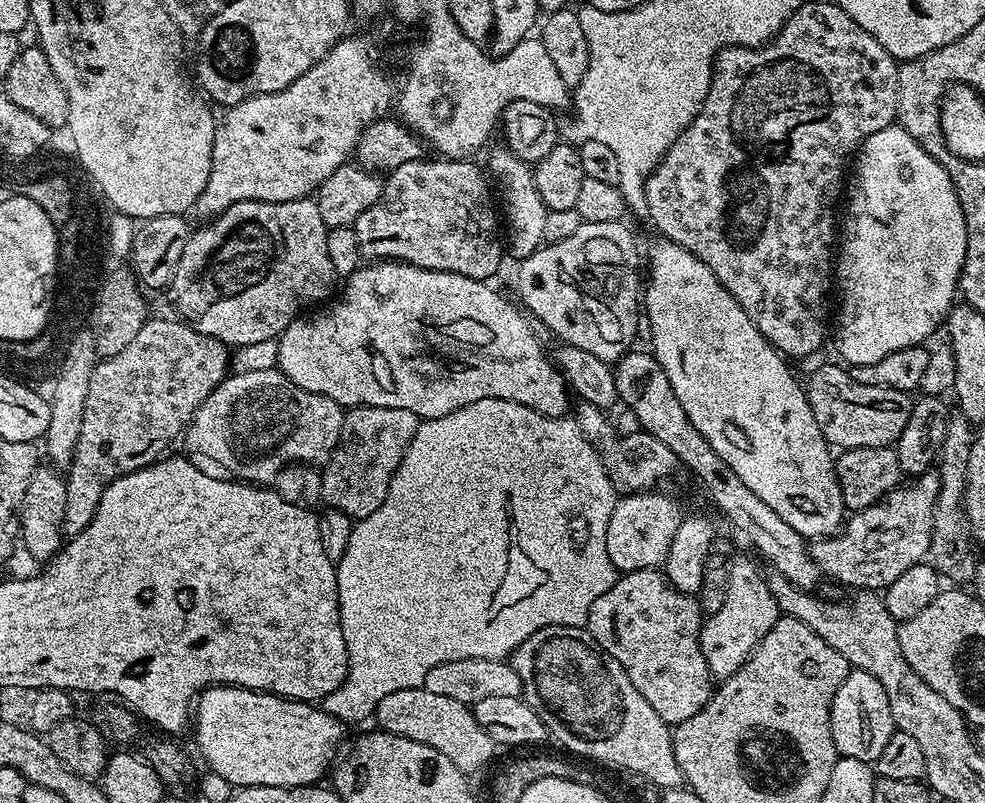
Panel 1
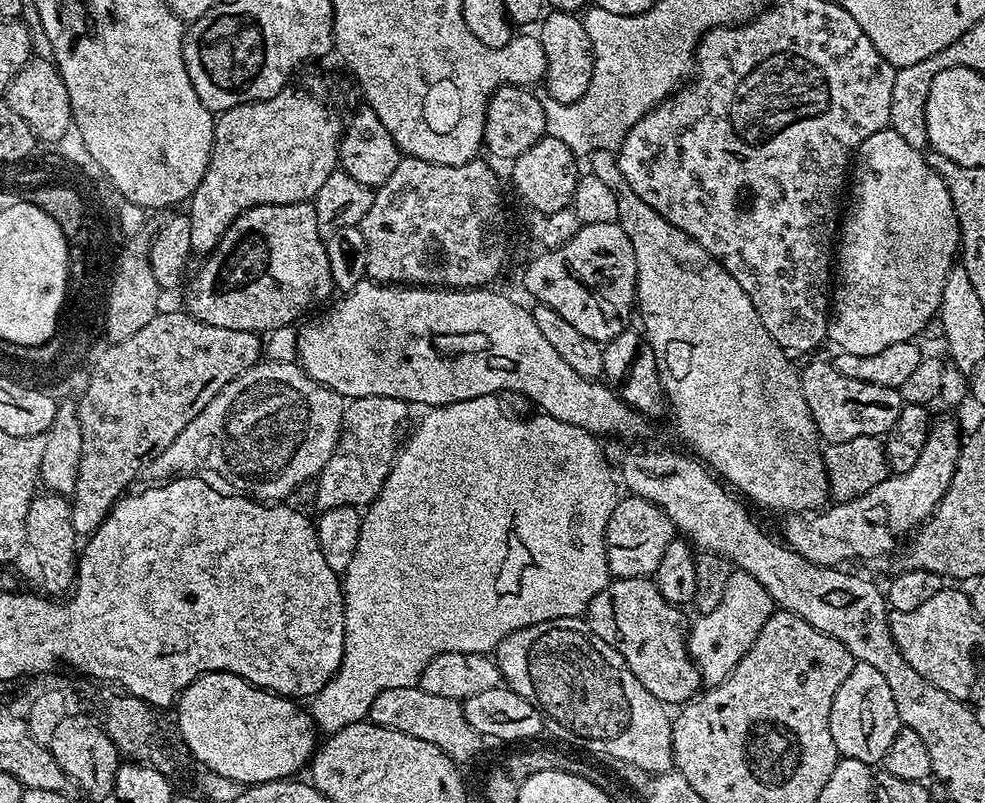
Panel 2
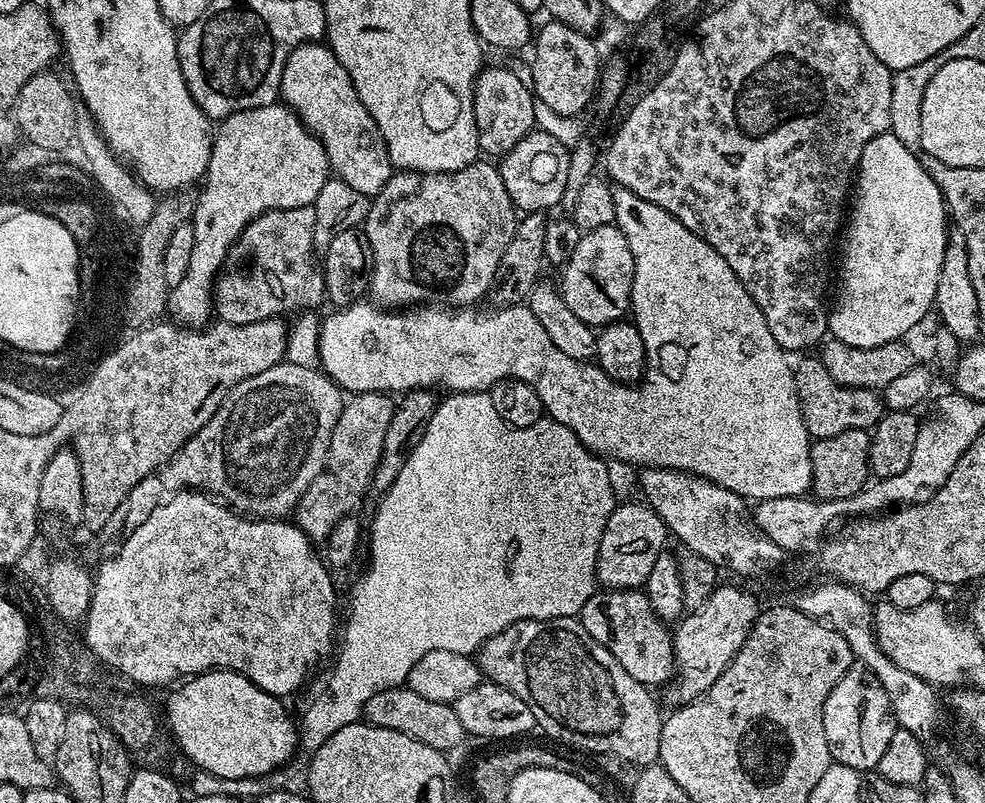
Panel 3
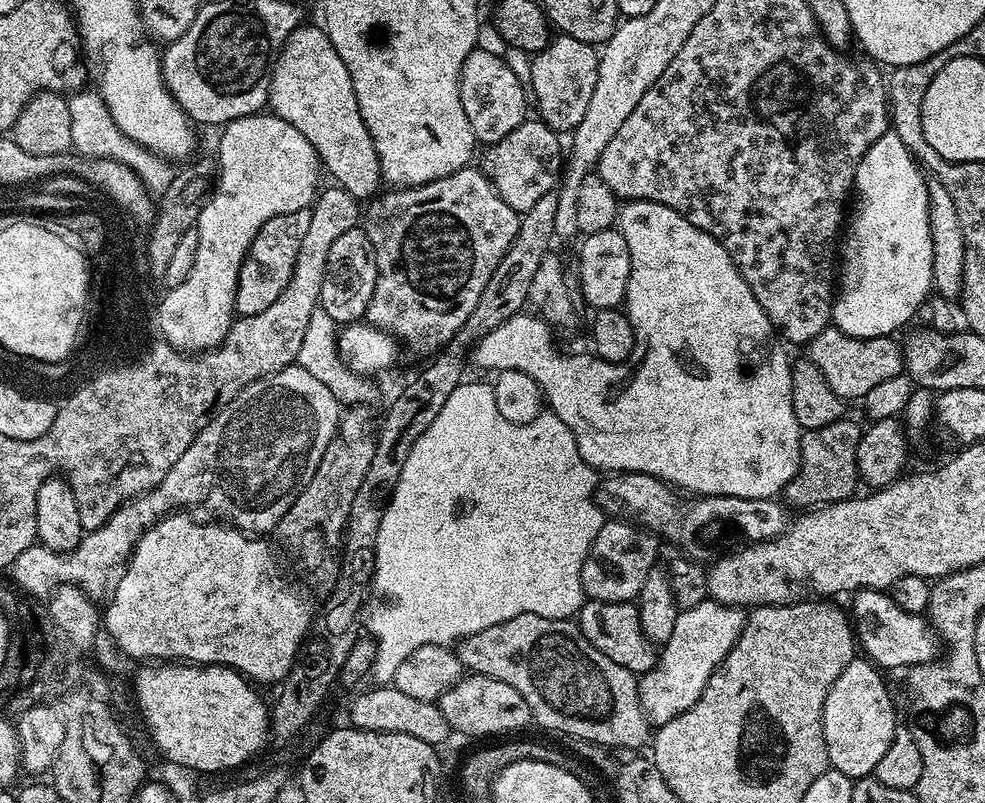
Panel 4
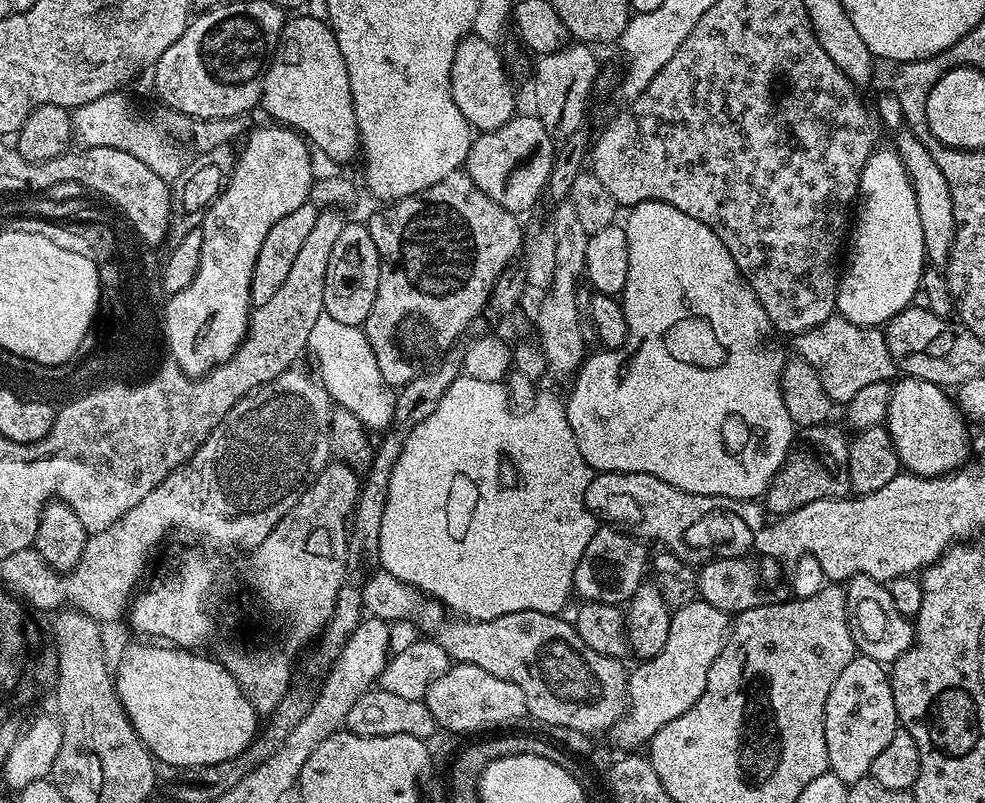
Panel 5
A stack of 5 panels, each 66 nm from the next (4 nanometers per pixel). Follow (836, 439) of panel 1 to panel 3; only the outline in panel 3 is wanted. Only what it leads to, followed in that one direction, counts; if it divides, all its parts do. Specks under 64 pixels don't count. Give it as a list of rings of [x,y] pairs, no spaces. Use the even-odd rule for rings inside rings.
[[[804,354],[795,361],[796,393],[802,410],[804,425],[812,440],[832,438],[842,434],[842,430],[873,429],[884,417],[885,406],[879,391],[871,388],[847,388],[834,378],[830,378],[830,370],[821,362],[819,355]]]

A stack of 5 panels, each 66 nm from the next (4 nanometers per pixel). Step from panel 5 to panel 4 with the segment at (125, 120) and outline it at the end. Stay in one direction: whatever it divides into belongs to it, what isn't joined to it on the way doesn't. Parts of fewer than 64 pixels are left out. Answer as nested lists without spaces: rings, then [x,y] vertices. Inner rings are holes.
[[[90,88],[79,89],[67,97],[70,106],[70,134],[72,148],[79,154],[89,159],[105,159],[122,162],[135,169],[140,180],[153,197],[159,198],[166,192],[168,186],[176,177],[175,165],[157,153],[149,151],[136,143],[114,122],[105,100],[99,91]]]

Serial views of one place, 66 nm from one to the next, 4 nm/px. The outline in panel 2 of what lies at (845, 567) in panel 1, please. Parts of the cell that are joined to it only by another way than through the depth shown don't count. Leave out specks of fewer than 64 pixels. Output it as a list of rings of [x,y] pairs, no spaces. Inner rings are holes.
[[[933,419],[922,454],[918,454],[918,462],[910,470],[888,475],[874,490],[866,490],[866,494],[853,500],[841,500],[815,514],[789,515],[785,519],[788,521],[784,524],[783,543],[819,568],[843,569],[890,555],[940,505],[956,473],[961,443],[962,432],[960,436],[960,428],[954,421]]]

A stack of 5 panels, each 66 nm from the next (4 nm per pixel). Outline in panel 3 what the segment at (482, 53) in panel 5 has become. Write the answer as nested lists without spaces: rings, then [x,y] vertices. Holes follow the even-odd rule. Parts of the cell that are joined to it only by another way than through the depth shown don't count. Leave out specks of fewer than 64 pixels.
[[[485,67],[472,86],[472,97],[478,146],[485,157],[504,157],[514,146],[518,146],[518,142],[522,142],[522,138],[526,138],[528,132],[536,128],[538,101],[525,77],[523,80],[508,68]]]

